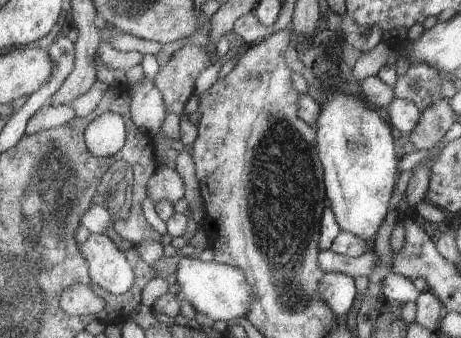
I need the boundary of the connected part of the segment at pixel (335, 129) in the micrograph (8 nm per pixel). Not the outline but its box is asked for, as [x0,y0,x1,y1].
[315,89,399,249]

